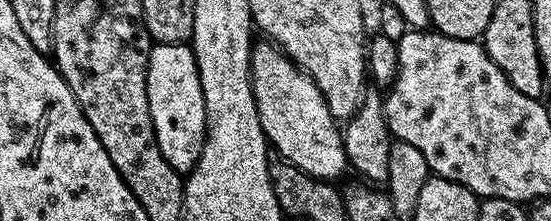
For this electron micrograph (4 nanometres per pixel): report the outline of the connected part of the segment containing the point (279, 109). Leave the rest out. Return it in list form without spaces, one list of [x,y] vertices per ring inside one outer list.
[[[257,43],[252,49],[252,89],[265,138],[281,158],[298,166],[298,170],[319,180],[339,181],[339,176],[343,174],[344,168],[346,172],[349,163],[344,153],[341,125],[330,114],[330,106],[326,106],[326,98],[322,98],[322,90],[318,90],[318,86],[312,79],[275,44],[263,43]]]

